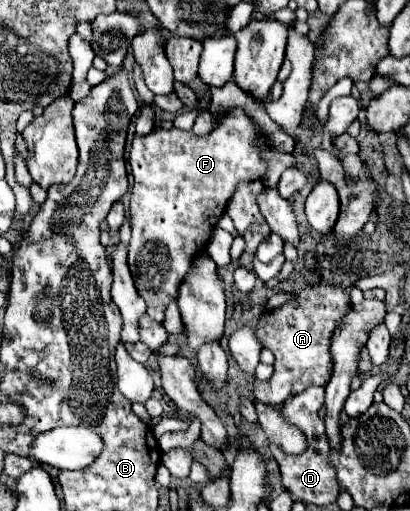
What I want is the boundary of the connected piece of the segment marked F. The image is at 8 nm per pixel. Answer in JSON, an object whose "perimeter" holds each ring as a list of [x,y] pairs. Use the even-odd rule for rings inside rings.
{"perimeter":[[[242,108],[220,114],[216,128],[206,136],[178,128],[156,128],[152,134],[132,140],[134,186],[130,196],[132,238],[128,266],[152,320],[164,320],[166,304],[178,294],[178,286],[188,274],[196,252],[206,248],[236,186],[264,178],[268,164],[260,154],[262,146],[268,146],[266,136]]]}

